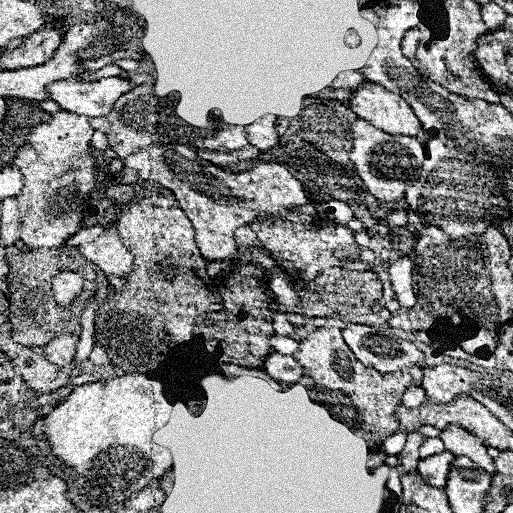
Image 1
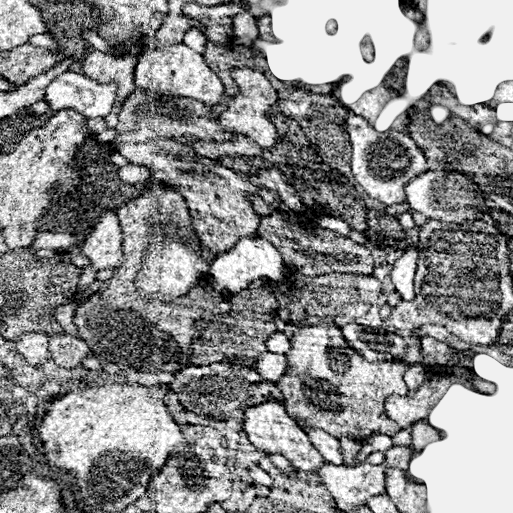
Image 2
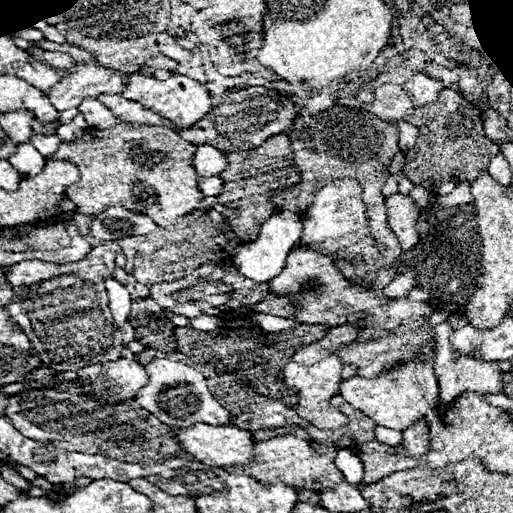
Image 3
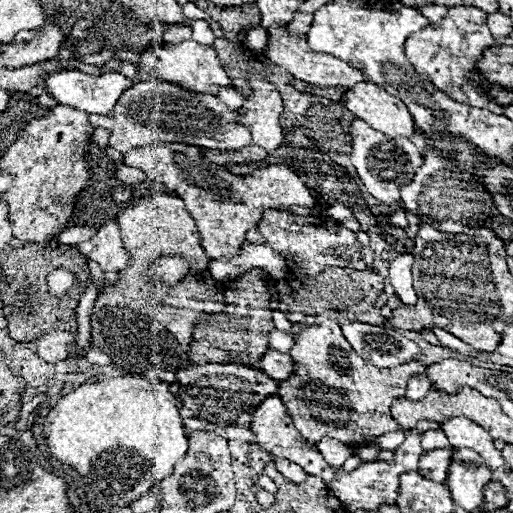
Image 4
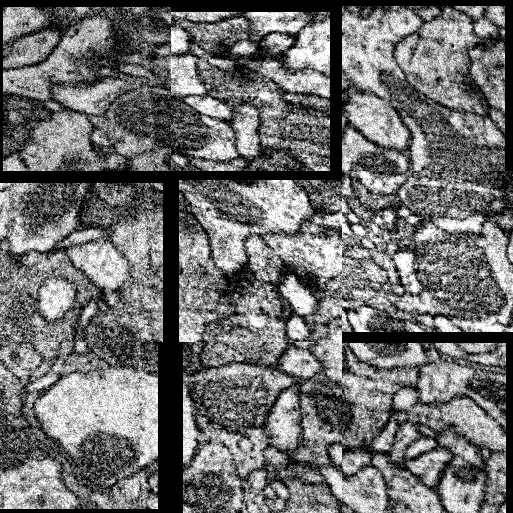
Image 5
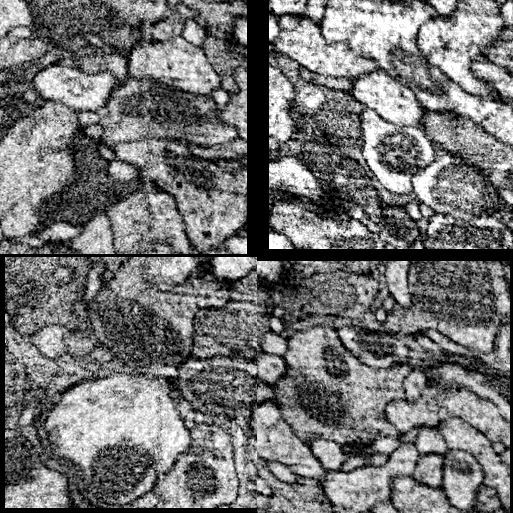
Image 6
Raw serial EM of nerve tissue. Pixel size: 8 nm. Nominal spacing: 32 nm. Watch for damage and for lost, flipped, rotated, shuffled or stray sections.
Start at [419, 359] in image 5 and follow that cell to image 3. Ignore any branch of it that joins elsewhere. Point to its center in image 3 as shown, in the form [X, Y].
[114, 223]

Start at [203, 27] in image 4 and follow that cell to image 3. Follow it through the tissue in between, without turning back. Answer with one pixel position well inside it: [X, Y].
[392, 437]

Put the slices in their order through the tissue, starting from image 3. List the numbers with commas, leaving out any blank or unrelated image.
3, 2, 6, 4, 1, 5

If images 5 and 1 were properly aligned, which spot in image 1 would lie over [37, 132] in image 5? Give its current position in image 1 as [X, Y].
[38, 138]

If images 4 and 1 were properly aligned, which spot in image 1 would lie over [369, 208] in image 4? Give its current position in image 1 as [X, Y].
[368, 206]

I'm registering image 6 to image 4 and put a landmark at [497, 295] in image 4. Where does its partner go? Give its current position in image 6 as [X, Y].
[494, 299]

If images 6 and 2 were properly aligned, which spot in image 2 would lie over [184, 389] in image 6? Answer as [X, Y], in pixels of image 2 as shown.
[182, 394]

